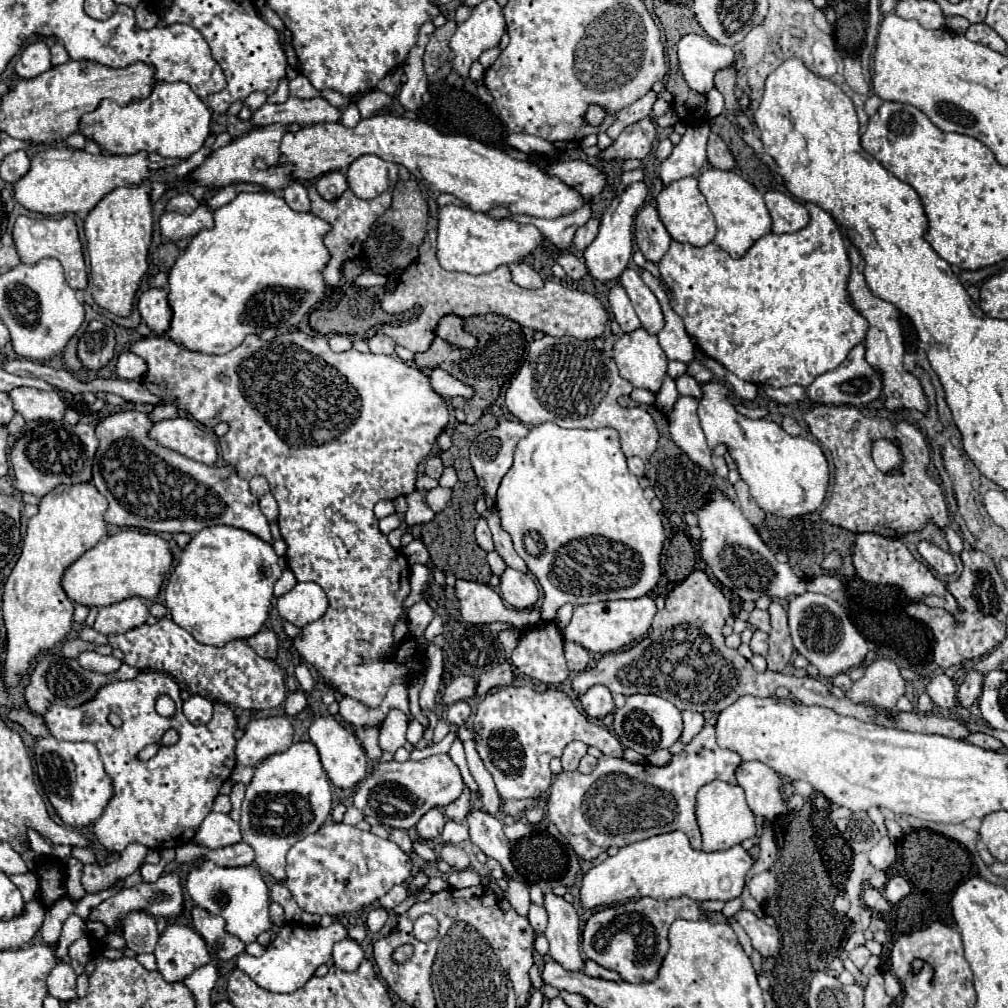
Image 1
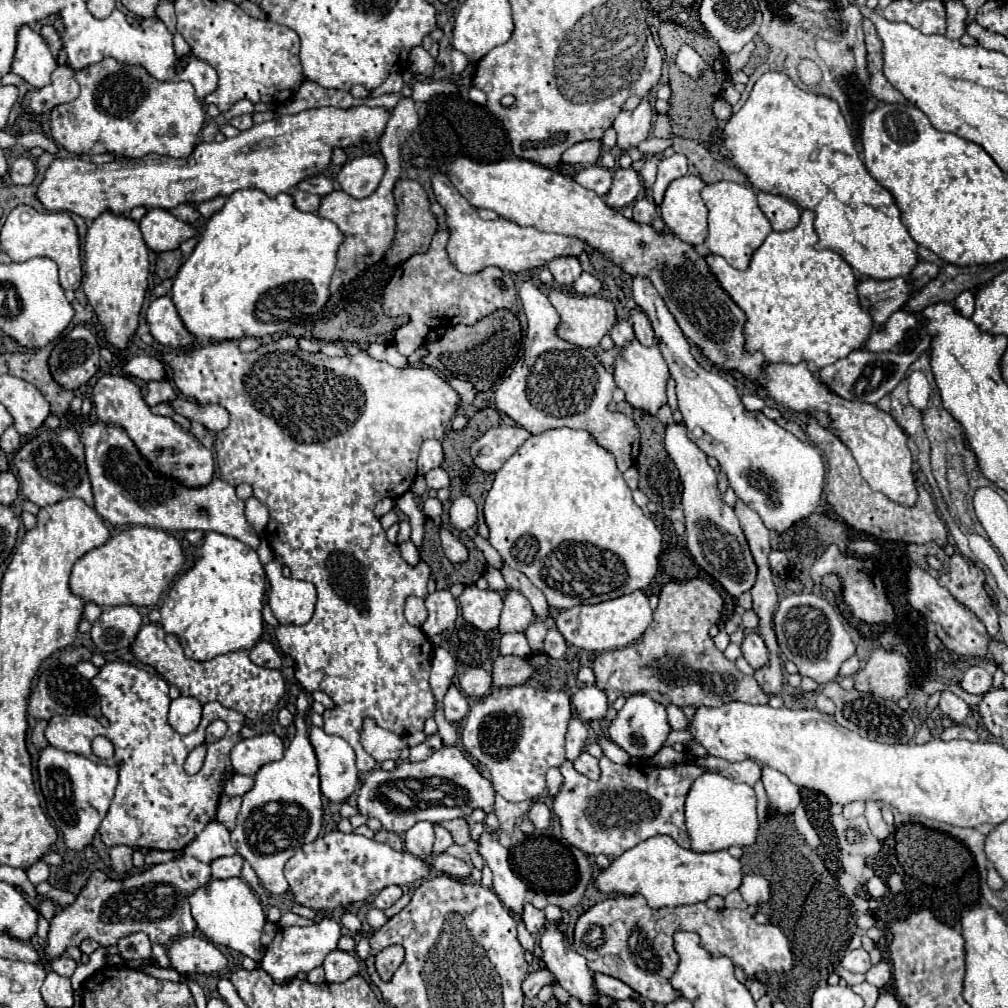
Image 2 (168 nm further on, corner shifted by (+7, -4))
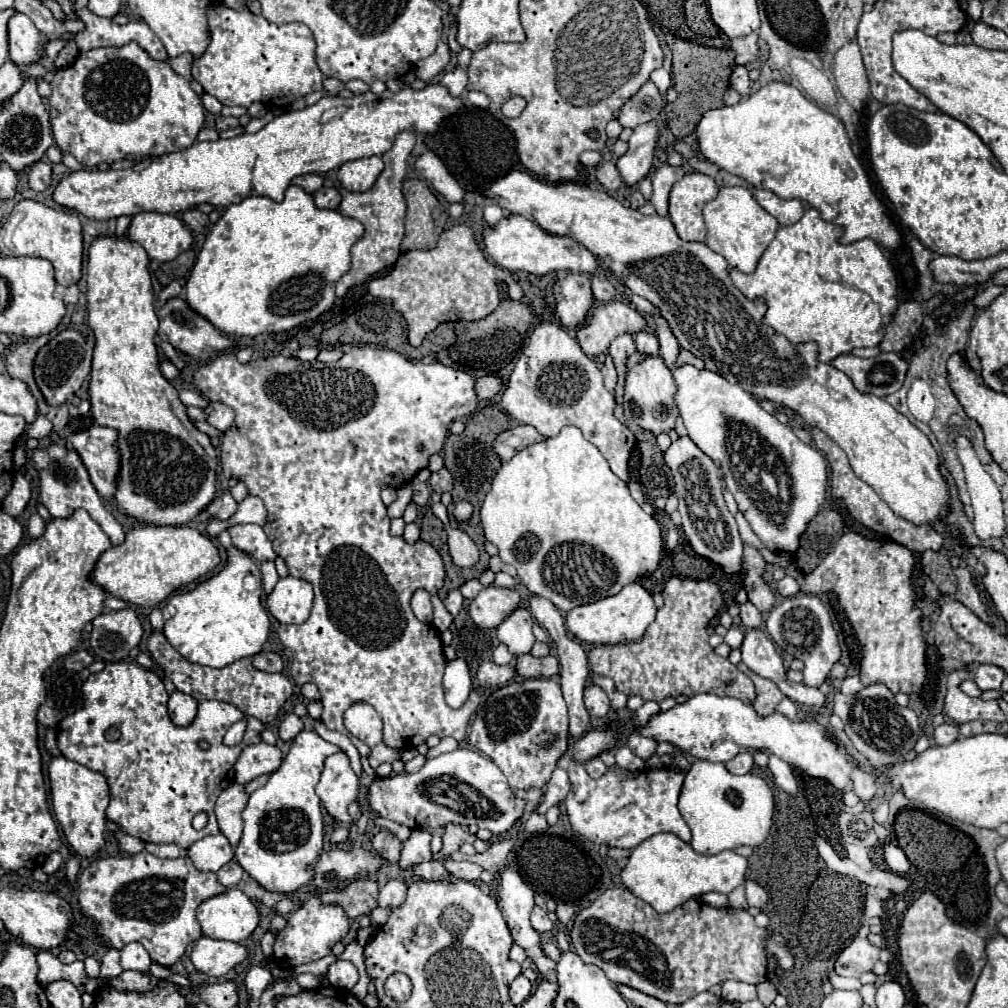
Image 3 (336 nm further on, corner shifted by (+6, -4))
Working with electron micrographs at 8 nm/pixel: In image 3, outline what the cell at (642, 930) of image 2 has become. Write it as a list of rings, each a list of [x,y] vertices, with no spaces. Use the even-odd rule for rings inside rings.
[[[629,888],[605,890],[591,906],[581,910],[571,928],[571,942],[581,960],[599,966],[611,982],[631,986],[643,994],[673,1004],[687,1002],[695,994],[705,992],[715,984],[723,984],[725,980],[741,980],[749,984],[763,982],[767,954],[773,954],[781,968],[793,968],[793,956],[783,936],[759,928],[747,910],[713,908],[705,902],[689,900],[667,914],[659,914],[647,902],[633,896]]]

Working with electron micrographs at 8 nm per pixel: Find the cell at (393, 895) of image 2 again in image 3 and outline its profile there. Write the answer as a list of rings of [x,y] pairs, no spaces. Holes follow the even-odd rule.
[[[389,880],[381,890],[379,890],[379,906],[383,908],[399,908],[405,902],[405,892],[407,886],[401,880]]]

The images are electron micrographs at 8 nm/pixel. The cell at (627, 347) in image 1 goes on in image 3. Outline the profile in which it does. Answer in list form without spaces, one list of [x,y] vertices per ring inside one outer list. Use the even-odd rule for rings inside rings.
[[[647,356],[641,364],[633,366],[627,372],[623,406],[631,408],[635,424],[639,424],[643,430],[649,430],[655,436],[659,436],[661,432],[669,434],[675,428],[675,420],[679,416],[679,410],[677,410],[677,404],[673,398],[675,392],[677,392],[677,384],[673,380],[671,370],[661,360],[661,356]]]

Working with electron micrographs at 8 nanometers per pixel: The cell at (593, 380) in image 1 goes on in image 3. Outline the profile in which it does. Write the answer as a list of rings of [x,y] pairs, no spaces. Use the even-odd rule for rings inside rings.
[[[557,320],[539,324],[531,334],[529,346],[523,350],[503,390],[501,406],[517,422],[535,426],[543,436],[557,436],[563,426],[577,426],[601,450],[611,470],[621,480],[629,480],[629,456],[635,446],[635,436],[613,416],[617,404],[603,386],[601,370],[581,352],[579,344]]]

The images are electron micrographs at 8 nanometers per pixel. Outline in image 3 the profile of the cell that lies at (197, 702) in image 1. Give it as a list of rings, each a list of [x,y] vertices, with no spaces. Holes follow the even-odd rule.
[[[173,692],[169,696],[169,718],[177,724],[177,726],[189,726],[197,714],[197,700],[191,698],[189,694],[183,692]]]

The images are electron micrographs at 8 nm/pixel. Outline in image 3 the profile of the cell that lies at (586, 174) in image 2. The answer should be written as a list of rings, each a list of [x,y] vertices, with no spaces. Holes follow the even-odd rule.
[[[613,160],[609,162],[603,162],[599,168],[597,168],[597,180],[607,188],[607,190],[617,190],[623,186],[623,180],[621,180],[621,174],[615,166]]]

